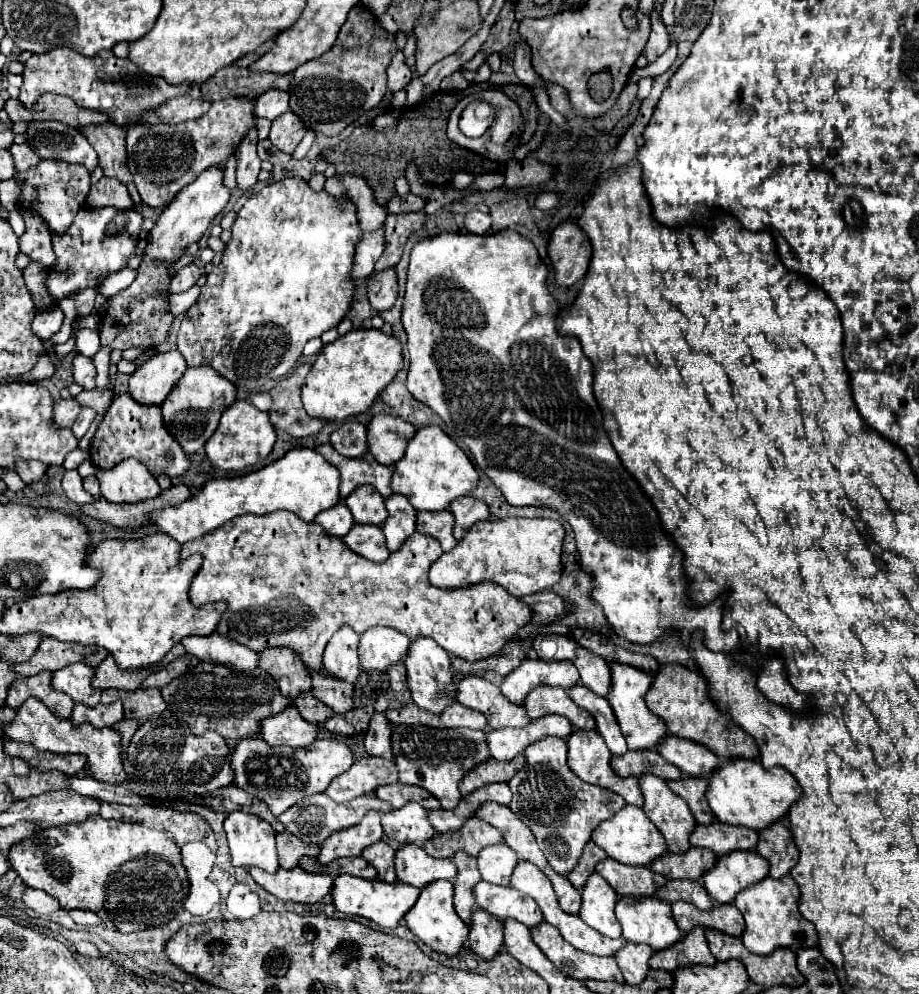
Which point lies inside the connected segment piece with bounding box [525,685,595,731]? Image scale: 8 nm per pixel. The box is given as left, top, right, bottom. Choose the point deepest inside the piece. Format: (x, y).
(544, 700)

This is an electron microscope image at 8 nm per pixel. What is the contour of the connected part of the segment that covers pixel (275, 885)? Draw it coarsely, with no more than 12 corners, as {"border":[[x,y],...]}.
{"border":[[301,867],[249,875],[273,897],[319,903],[331,893],[333,877]]}

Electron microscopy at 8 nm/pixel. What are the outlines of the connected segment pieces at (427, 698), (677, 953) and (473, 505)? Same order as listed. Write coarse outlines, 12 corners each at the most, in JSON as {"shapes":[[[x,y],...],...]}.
{"shapes":[[[417,639],[405,659],[413,701],[443,713],[457,699],[451,657]],[[695,927],[679,943],[651,957],[651,969],[715,965],[705,931]],[[475,497],[455,499],[449,509],[461,541],[475,523],[491,517]]]}

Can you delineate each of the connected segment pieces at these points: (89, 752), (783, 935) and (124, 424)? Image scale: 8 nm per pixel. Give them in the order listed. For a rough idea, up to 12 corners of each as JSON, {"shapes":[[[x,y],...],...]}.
{"shapes":[[[27,699],[5,735],[55,755],[81,753],[89,775],[123,783],[121,733],[75,727]],[[791,875],[741,891],[735,907],[755,955],[817,947]],[[115,395],[89,451],[99,469],[135,457],[155,477],[183,475],[189,455],[161,407]]]}

